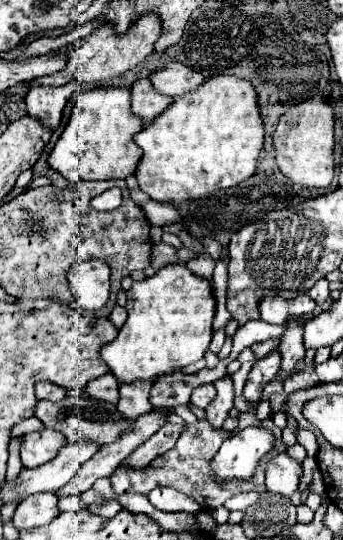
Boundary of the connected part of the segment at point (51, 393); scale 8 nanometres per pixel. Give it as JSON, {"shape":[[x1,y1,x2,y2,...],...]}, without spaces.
{"shape":[[39,381,35,385,35,395,37,399,47,399,47,401,61,401,67,391,55,383,49,383,49,381]]}

